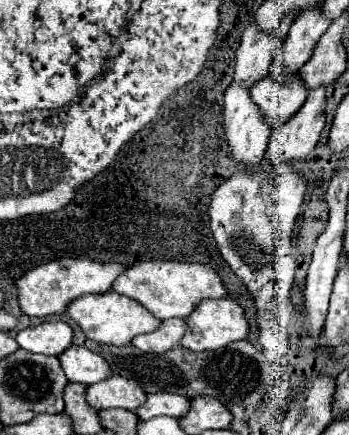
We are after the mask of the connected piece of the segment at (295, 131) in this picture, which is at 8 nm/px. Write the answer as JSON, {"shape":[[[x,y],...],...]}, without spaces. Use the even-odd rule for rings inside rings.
{"shape":[[[324,88],[310,90],[298,114],[290,118],[280,130],[272,132],[266,156],[274,166],[280,166],[292,160],[306,160],[310,156],[324,128],[324,120],[326,120],[324,108],[326,108]]]}

